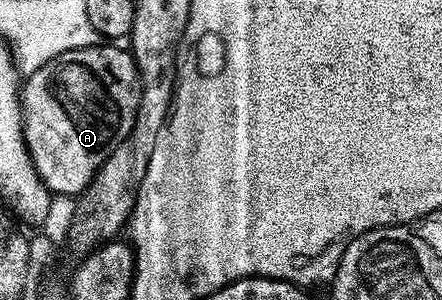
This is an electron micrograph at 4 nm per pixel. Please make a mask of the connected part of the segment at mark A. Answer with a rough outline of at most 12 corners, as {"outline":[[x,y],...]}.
{"outline":[[100,43],[22,82],[23,138],[52,195],[85,192],[141,103]]}

